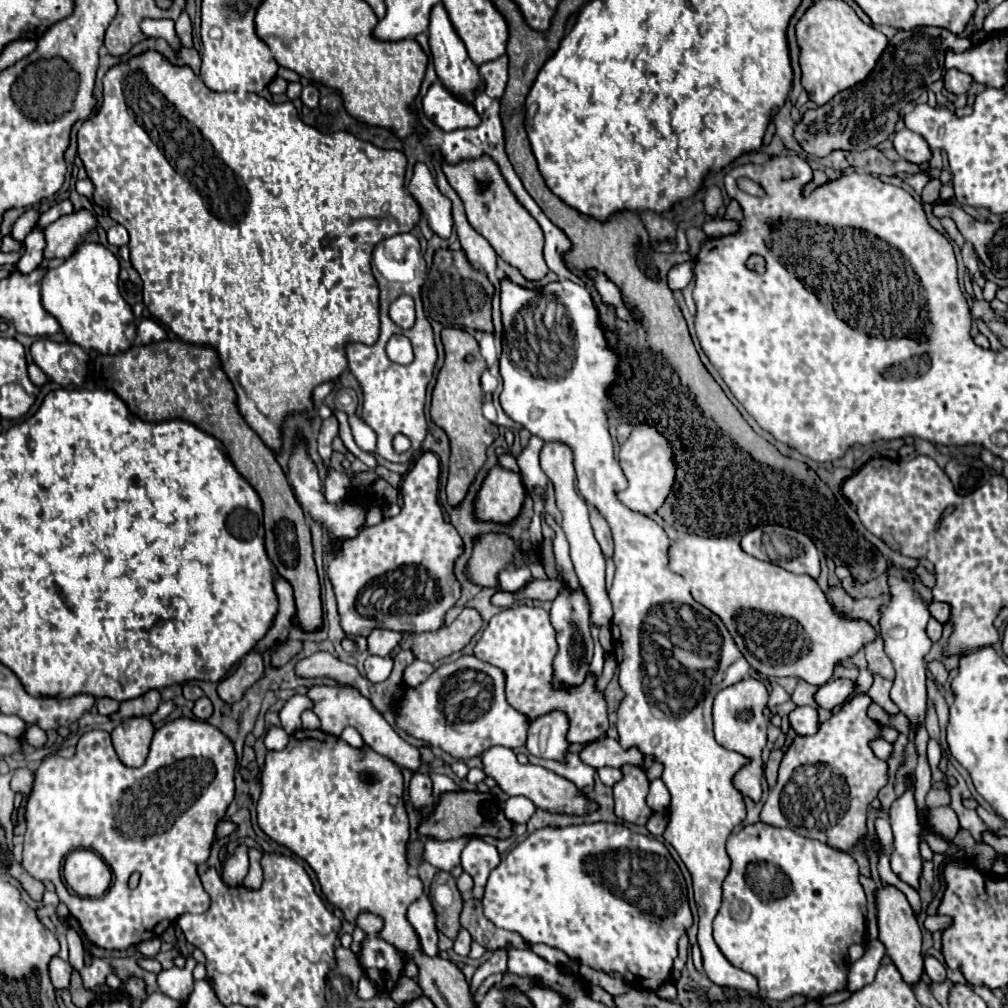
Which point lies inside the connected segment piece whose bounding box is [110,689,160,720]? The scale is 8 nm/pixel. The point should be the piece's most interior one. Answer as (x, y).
(144, 706)

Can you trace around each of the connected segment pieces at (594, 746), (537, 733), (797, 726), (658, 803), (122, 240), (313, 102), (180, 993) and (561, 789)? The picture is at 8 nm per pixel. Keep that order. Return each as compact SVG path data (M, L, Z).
M602 737L598 741L592 741L588 745L584 745L584 749L580 751L580 759L582 763L600 769L600 767L622 767L626 763L640 767L642 763L642 753L632 747L632 749L622 749L620 743L616 739L610 737Z
M550 711L530 723L526 749L542 759L564 761L568 751L568 715L564 711Z
M796 707L790 713L790 725L798 735L816 735L820 729L818 711L814 707Z
M656 779L656 781L652 781L652 783L650 783L648 805L650 805L650 809L652 809L652 811L656 811L656 813L666 811L666 809L668 809L668 805L670 805L670 793L668 793L666 785L664 785L660 779Z
M122 225L110 227L110 229L108 229L108 243L110 243L110 245L116 245L116 247L128 245L128 231L126 231Z
M309 84L303 87L300 98L304 105L314 109L319 105L320 93L313 84Z
M188 957L184 969L160 971L158 973L160 991L166 993L168 997L176 999L176 1001L186 1001L188 995L192 993L192 987L194 987L194 977L192 977L192 969L194 967L196 967L194 957Z
M490 747L488 751L482 753L482 763L484 763L484 773L488 777L496 779L500 789L510 797L512 795L522 795L522 797L530 799L536 807L546 809L546 811L556 811L556 813L582 815L582 813L590 813L590 811L596 809L596 803L582 797L568 779L564 779L564 777L560 777L560 775L556 775L556 773L544 769L544 767L538 767L538 765L530 765L530 763L522 765L522 763L518 763L512 749Z

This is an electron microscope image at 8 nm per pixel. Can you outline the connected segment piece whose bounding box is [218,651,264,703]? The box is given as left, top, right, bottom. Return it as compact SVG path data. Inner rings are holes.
M252 651L248 653L242 663L236 667L236 671L232 675L228 675L226 679L222 679L218 683L218 695L226 701L226 703L234 703L240 701L244 691L254 685L264 673L264 665L262 665L262 655Z

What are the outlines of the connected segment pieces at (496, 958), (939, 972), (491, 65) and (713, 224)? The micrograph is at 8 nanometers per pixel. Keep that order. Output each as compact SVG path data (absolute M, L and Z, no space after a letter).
M492 955L478 971L476 971L476 975L474 975L474 979L472 979L472 991L476 991L476 987L488 977L488 975L492 975L492 973L504 973L504 969L500 969L500 955Z
M926 957L924 959L924 969L926 969L926 973L932 981L936 981L936 983L946 981L946 967L936 957Z
M506 54L494 61L480 65L480 77L484 79L484 91L492 99L500 99L508 82L509 59Z
M712 219L704 223L704 233L708 237L720 237L720 235L728 235L728 233L736 233L738 231L738 223L736 221L726 221L726 219Z

